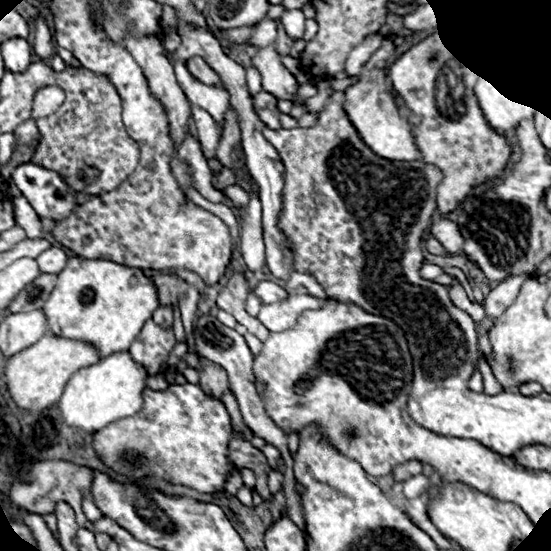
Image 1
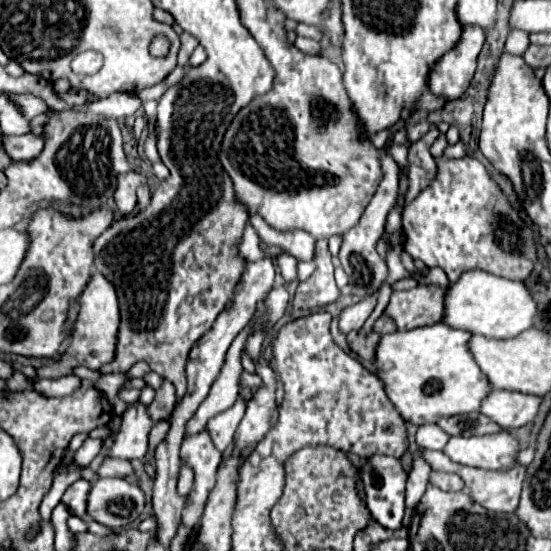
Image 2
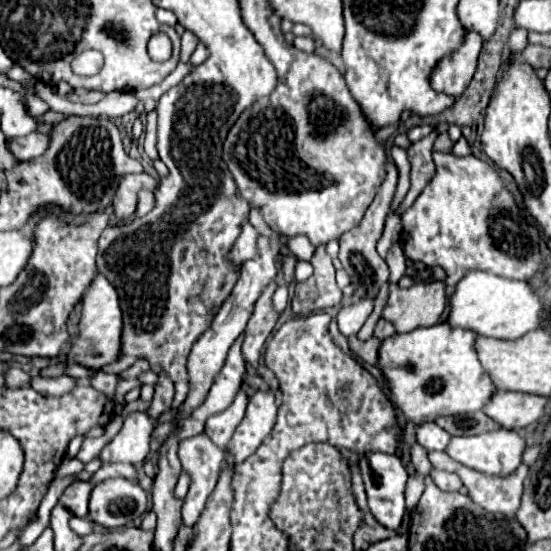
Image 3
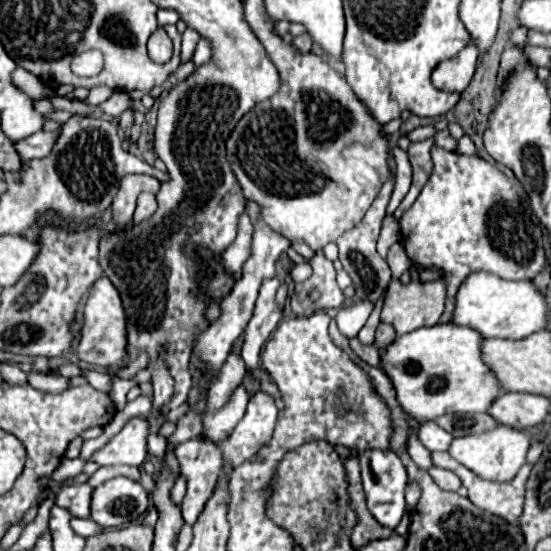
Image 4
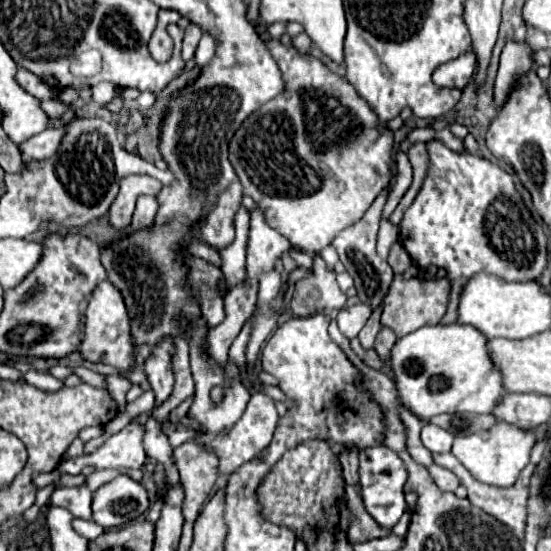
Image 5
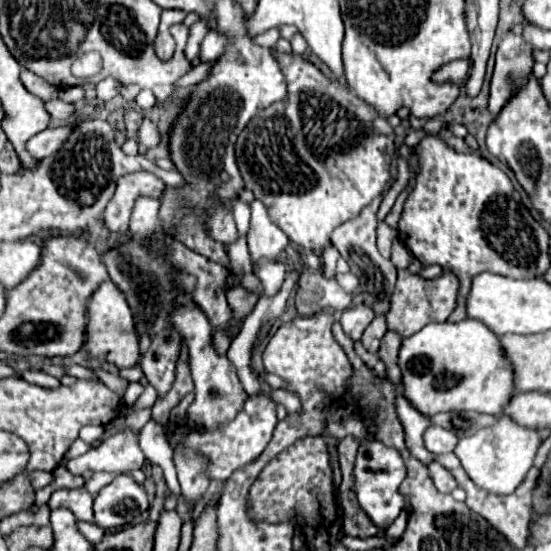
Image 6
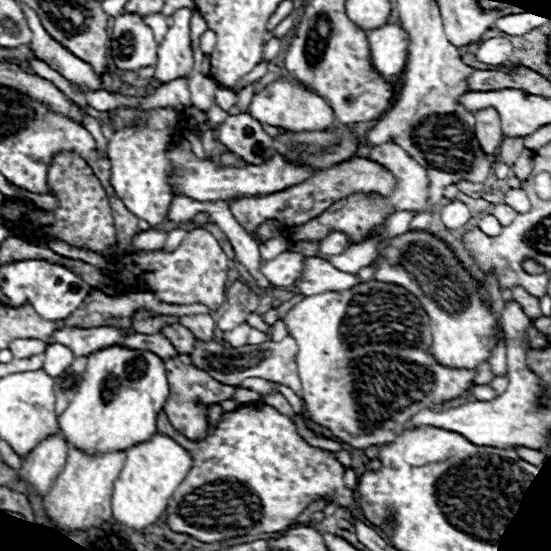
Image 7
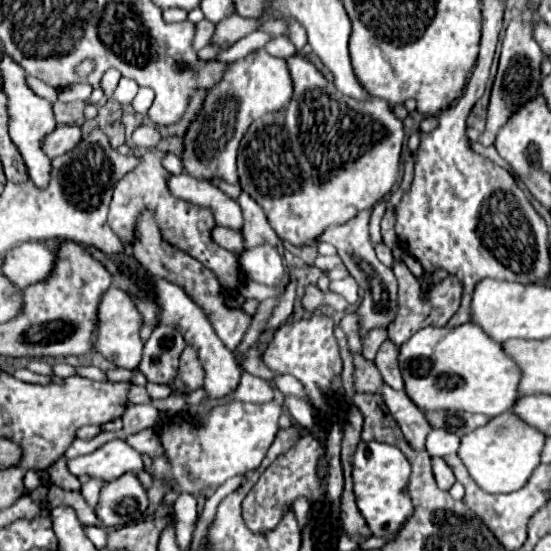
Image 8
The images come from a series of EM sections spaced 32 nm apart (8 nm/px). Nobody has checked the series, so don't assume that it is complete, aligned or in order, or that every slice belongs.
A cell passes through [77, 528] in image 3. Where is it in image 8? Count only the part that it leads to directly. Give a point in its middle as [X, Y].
[96, 534]

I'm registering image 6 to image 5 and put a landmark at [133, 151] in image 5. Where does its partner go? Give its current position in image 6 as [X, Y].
[133, 150]

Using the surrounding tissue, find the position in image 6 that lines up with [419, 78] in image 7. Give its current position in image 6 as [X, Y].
[31, 223]

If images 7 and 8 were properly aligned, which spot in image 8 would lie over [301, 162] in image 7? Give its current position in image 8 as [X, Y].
[162, 298]

